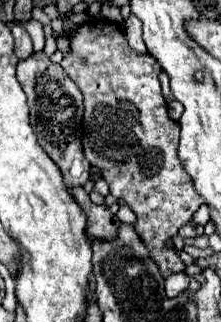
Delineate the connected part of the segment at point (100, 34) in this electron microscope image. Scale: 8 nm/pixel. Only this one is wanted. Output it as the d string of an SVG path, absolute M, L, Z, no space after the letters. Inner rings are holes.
M91 19L71 37L71 53L65 55L61 67L79 85L85 97L85 157L91 165L103 171L103 177L111 187L111 195L125 201L135 211L137 233L153 251L153 259L157 259L161 273L167 277L171 273L185 273L185 263L181 261L177 249L167 247L167 239L173 239L179 229L191 221L193 213L203 205L203 197L195 191L191 177L185 173L185 167L177 157L179 125L167 115L167 103L157 79L161 71L159 63L147 53L139 55L133 51L119 25Z

